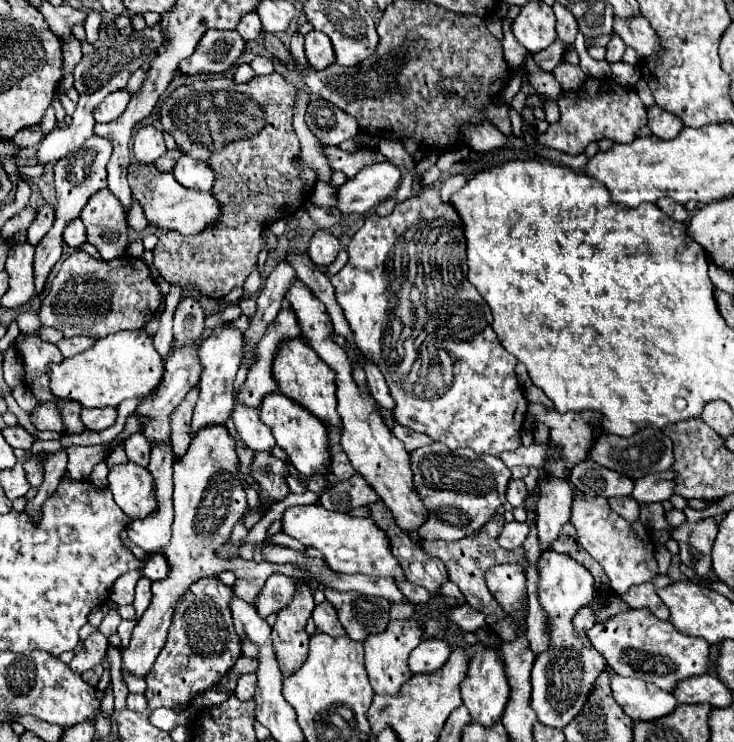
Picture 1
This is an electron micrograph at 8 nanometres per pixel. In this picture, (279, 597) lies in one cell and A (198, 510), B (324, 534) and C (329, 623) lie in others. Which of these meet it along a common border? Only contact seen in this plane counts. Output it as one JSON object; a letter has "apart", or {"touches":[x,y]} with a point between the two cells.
{"A":{"touches":[269,577]},"B":"apart","C":"apart"}

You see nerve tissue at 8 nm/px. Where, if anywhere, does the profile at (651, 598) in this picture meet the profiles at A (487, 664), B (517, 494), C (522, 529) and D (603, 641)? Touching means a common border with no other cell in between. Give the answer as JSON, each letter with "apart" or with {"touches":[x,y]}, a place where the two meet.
{"A":"apart","B":"apart","C":"apart","D":{"touches":[651,612]}}

